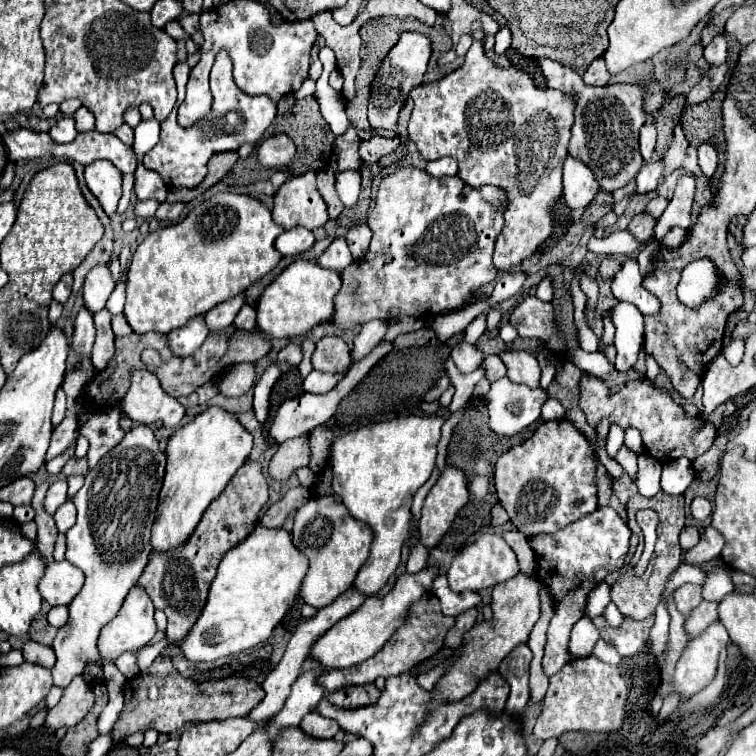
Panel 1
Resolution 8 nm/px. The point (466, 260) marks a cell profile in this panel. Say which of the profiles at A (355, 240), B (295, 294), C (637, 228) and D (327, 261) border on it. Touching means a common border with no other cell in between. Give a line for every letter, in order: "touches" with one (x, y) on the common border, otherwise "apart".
A: touches (369, 243)
B: touches (334, 305)
C: apart
D: touches (347, 266)

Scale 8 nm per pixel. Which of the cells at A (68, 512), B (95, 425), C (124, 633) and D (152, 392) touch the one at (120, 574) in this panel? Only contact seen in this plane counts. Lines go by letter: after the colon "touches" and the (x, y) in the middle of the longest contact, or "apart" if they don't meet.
A: touches (76, 514)
B: touches (109, 451)
C: touches (109, 622)
D: touches (143, 424)

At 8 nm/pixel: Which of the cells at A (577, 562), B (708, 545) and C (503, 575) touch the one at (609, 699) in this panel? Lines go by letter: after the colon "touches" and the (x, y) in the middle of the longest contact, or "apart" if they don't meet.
A: touches (561, 668)
B: apart
C: apart

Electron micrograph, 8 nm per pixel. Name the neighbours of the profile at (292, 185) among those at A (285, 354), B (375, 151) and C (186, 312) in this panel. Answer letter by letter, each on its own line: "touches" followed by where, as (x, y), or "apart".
A: apart
B: apart
C: touches (274, 220)

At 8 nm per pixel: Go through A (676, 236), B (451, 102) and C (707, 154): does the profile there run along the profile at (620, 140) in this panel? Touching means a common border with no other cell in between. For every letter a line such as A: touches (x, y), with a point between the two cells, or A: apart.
A: apart
B: touches (573, 114)
C: apart

